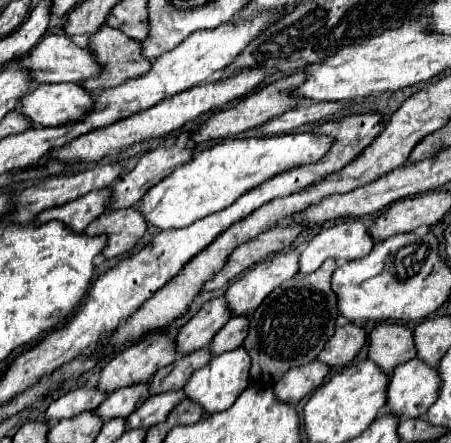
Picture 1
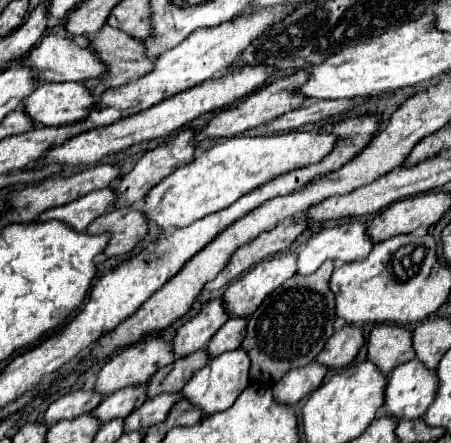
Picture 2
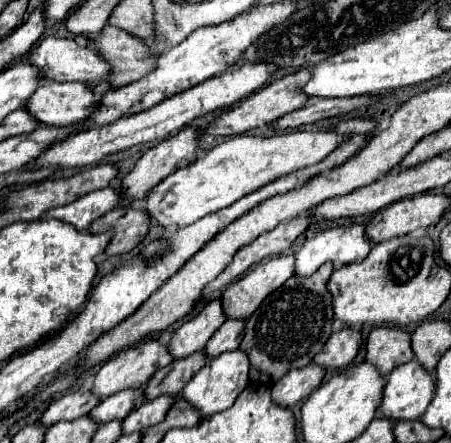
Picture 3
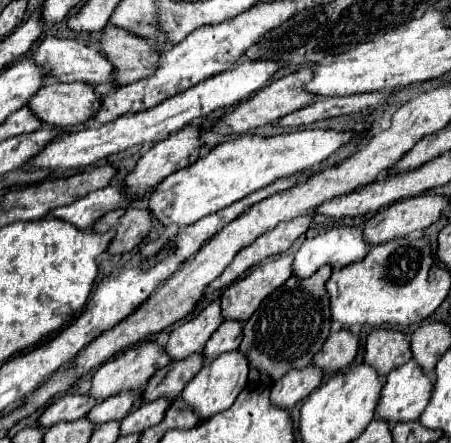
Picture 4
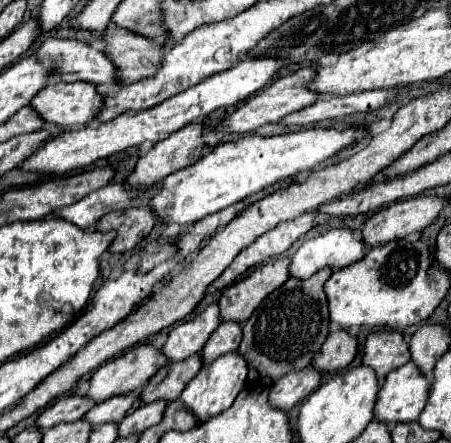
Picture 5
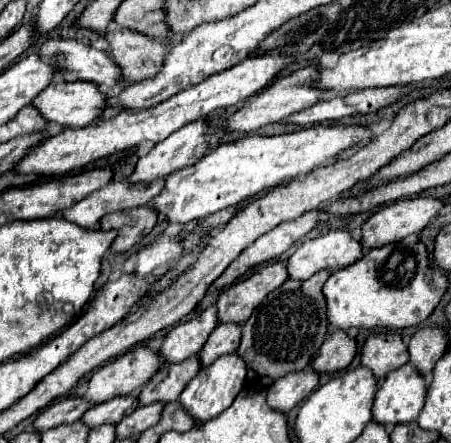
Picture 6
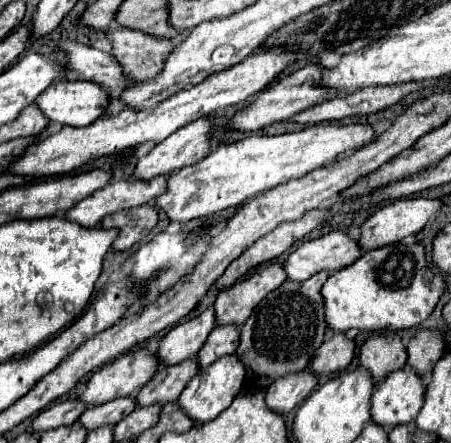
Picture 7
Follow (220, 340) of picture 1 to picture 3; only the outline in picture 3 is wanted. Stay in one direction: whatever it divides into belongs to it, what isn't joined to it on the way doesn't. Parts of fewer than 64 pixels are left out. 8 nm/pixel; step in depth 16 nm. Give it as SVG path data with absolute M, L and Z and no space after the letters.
M226 320L216 332L214 336L208 340L204 354L208 360L214 360L216 356L228 352L228 350L236 350L240 346L244 338L244 322L240 320Z

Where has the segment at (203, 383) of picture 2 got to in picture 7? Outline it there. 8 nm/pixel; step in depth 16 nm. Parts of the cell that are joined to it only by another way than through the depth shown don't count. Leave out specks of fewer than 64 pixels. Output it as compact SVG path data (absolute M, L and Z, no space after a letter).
M236 354L232 356L224 356L220 360L216 360L214 364L210 364L206 370L198 372L184 388L184 392L178 398L180 408L186 412L186 416L190 416L194 422L208 422L214 420L222 410L226 410L234 396L240 392L242 382L244 382L244 366L242 362L236 358Z

